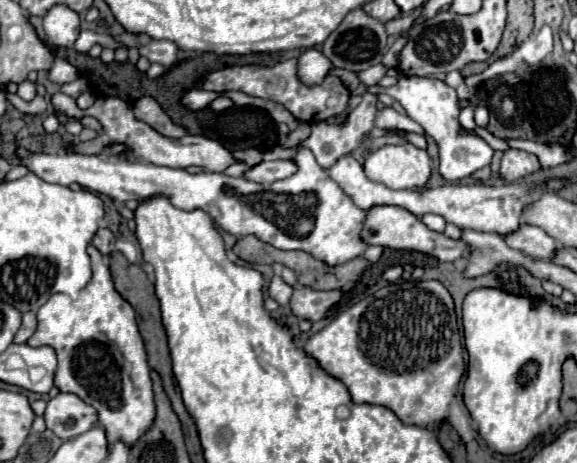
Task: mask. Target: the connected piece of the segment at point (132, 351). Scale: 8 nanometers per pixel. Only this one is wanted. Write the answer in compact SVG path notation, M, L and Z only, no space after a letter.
M90 245L88 255L92 257L94 273L88 287L78 293L78 299L54 293L52 299L38 309L38 327L28 339L28 345L50 345L56 351L58 369L54 385L62 393L78 395L98 411L110 445L116 439L134 445L138 437L150 429L156 415L150 367L132 305L114 289L112 275L100 251Z

